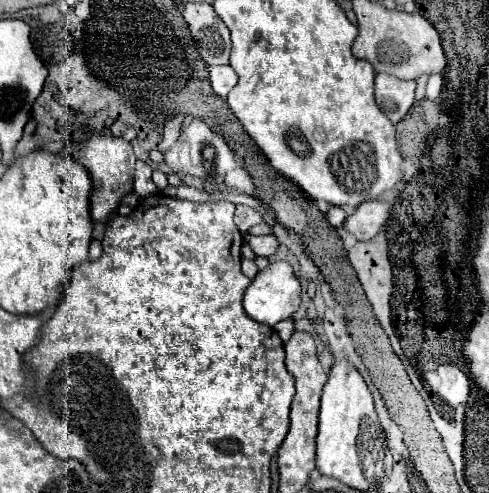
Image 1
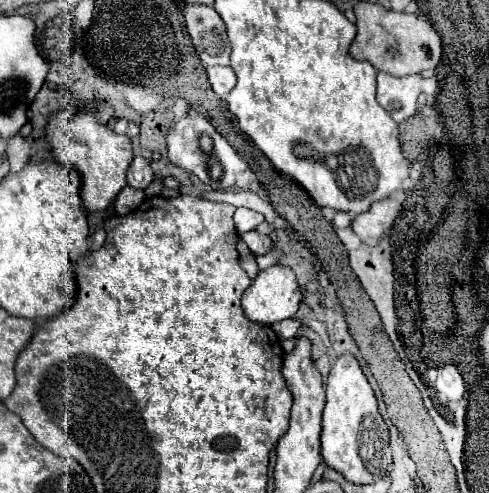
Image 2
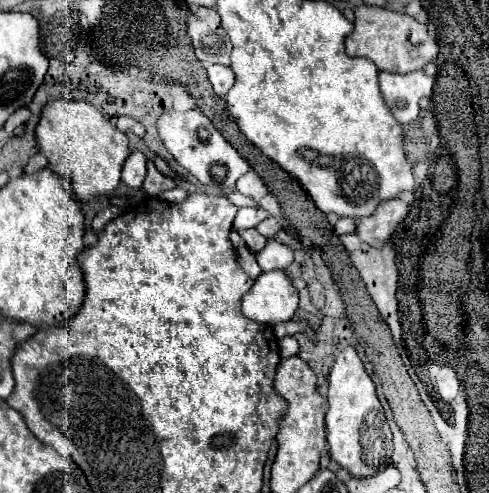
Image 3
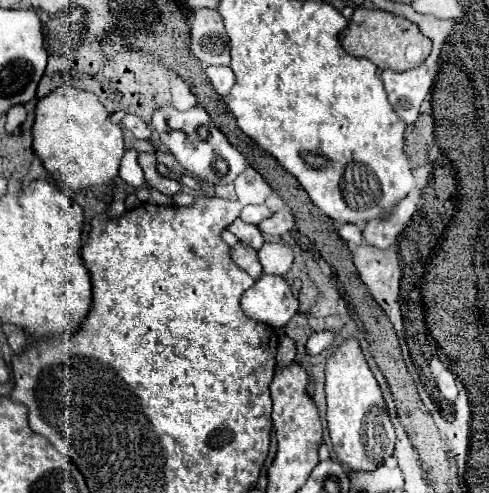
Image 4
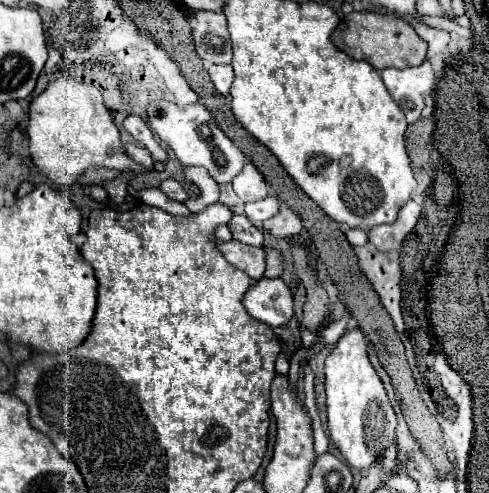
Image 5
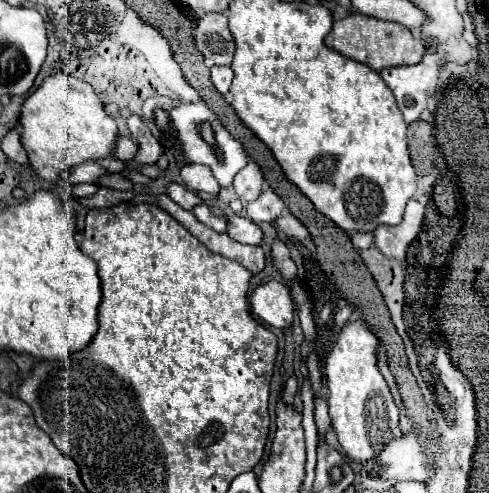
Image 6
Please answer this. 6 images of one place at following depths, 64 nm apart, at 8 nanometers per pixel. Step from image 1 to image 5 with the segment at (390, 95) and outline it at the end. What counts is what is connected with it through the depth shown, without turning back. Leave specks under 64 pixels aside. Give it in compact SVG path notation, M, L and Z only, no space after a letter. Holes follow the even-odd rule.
M420 64L416 68L386 68L380 72L386 88L390 90L394 102L406 114L408 124L420 118L426 96L436 86L436 76L430 64Z

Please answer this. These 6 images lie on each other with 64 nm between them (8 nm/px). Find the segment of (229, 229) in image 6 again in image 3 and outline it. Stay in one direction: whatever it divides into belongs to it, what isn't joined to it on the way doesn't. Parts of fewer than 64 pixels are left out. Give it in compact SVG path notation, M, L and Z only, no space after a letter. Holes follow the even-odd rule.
M246 228L240 236L244 238L244 242L248 244L248 248L250 248L252 252L260 252L260 250L266 246L266 242L268 242L268 240L266 240L262 234L258 234L254 228Z

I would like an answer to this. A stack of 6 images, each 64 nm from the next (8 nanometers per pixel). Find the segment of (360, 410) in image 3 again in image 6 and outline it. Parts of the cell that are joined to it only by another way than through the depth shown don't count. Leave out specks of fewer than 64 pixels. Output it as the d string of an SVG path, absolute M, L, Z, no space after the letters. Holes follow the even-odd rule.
M350 320L344 324L344 328L338 334L338 342L334 344L328 360L326 360L326 378L328 378L328 406L330 406L330 418L334 432L340 440L340 446L352 460L366 462L382 452L382 448L394 438L394 430L398 426L398 406L394 404L394 398L390 394L390 388L384 380L384 376L378 372L378 338L368 330L364 320Z

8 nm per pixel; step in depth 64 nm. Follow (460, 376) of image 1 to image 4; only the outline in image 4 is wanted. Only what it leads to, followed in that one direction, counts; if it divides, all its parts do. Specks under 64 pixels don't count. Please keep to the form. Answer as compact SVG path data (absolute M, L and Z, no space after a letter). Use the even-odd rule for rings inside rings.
M446 367L446 370L438 376L438 388L440 388L440 392L446 396L447 400L453 400L456 398L458 389L456 386L454 374L448 370Z

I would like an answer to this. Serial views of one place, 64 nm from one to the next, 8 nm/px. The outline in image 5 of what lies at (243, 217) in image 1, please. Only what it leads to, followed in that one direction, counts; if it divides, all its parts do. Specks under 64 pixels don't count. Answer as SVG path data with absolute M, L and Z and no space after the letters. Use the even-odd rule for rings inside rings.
M264 198L264 200L258 200L254 204L246 204L244 210L246 210L246 218L260 226L264 220L268 220L270 216L274 216L278 212L280 206L276 206L276 198Z

